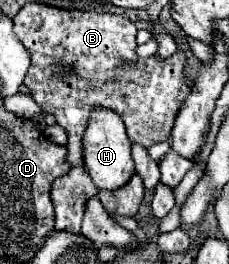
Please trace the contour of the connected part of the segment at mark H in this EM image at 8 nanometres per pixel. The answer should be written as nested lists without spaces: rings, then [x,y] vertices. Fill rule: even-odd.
[[[94,107],[82,143],[84,143],[84,169],[88,171],[88,175],[92,177],[98,189],[114,191],[130,181],[134,173],[134,161],[130,153],[132,143],[126,135],[126,127],[122,119],[114,111],[108,111],[104,107]]]

